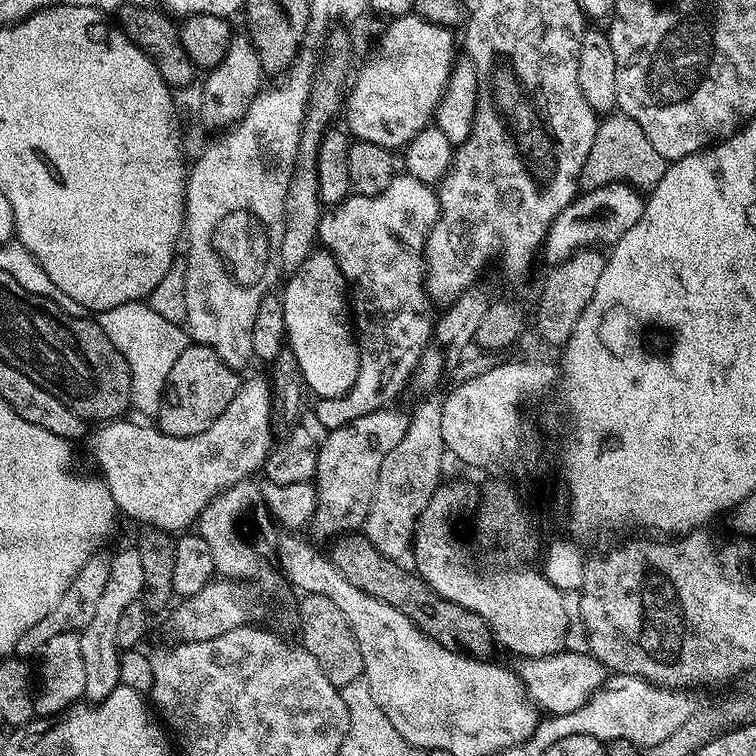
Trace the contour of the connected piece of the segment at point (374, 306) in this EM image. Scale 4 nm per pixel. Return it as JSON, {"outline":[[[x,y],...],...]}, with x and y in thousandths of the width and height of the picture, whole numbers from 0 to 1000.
{"outline":[[[525,230],[516,246],[505,251],[505,257],[462,258],[460,263],[425,284],[418,311],[422,321],[447,347],[456,377],[463,382],[463,407],[468,414],[476,458],[476,483],[474,500],[468,500],[468,511],[463,511],[456,524],[429,529],[418,545],[418,556],[429,569],[451,566],[458,563],[458,558],[468,558],[468,553],[479,553],[479,548],[512,541],[517,536],[513,533],[526,528],[529,517],[534,512],[538,515],[549,497],[558,463],[573,446],[573,403],[563,385],[560,336],[561,319],[581,286],[582,266],[578,255],[553,235],[538,230]]]}

